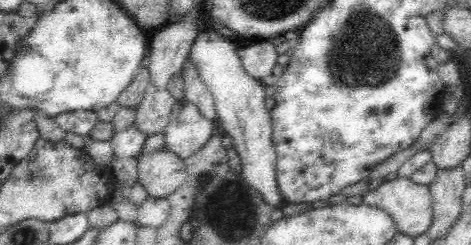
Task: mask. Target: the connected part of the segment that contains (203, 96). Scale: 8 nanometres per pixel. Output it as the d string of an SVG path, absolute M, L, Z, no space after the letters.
M190 54L179 74L182 76L182 81L184 81L185 99L195 104L206 118L216 120L217 114L213 94L200 78L196 67L194 67L194 63L192 63L192 59L190 59Z

